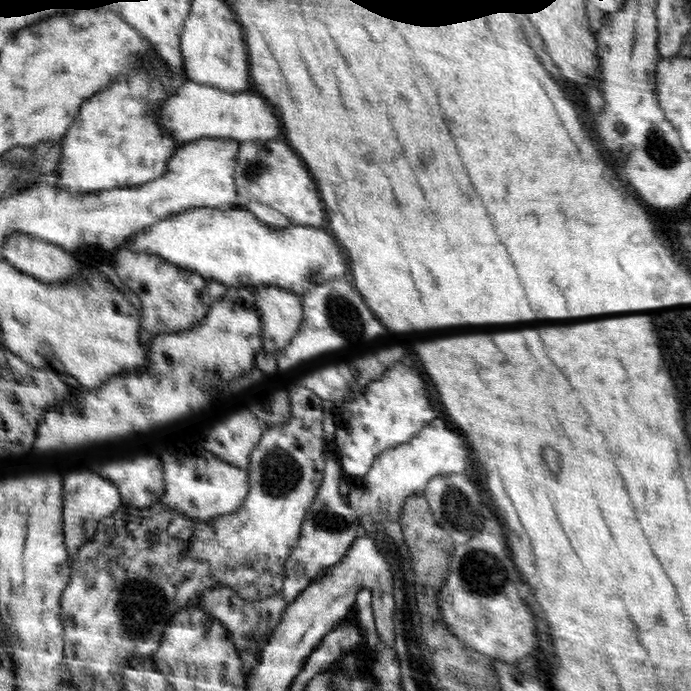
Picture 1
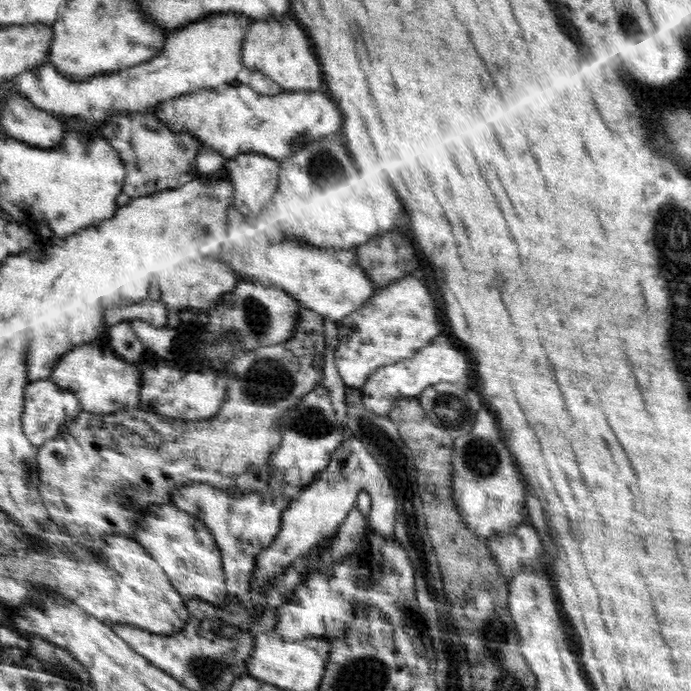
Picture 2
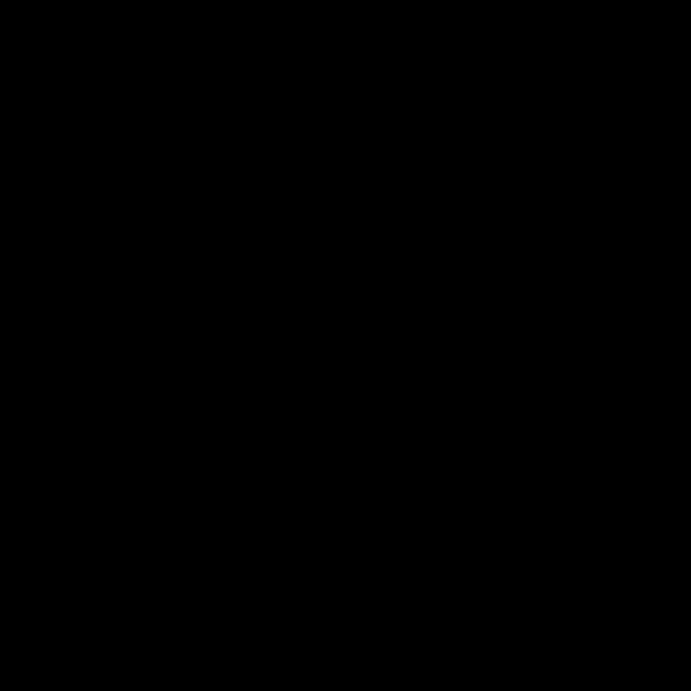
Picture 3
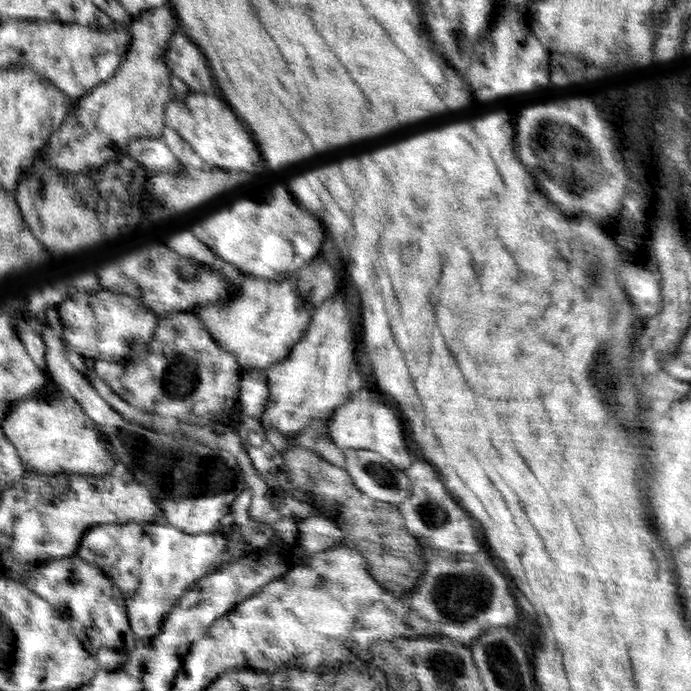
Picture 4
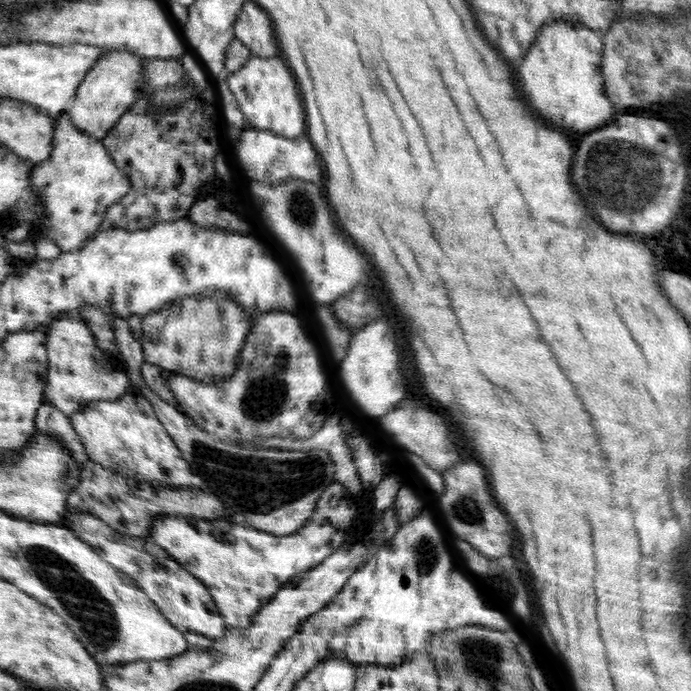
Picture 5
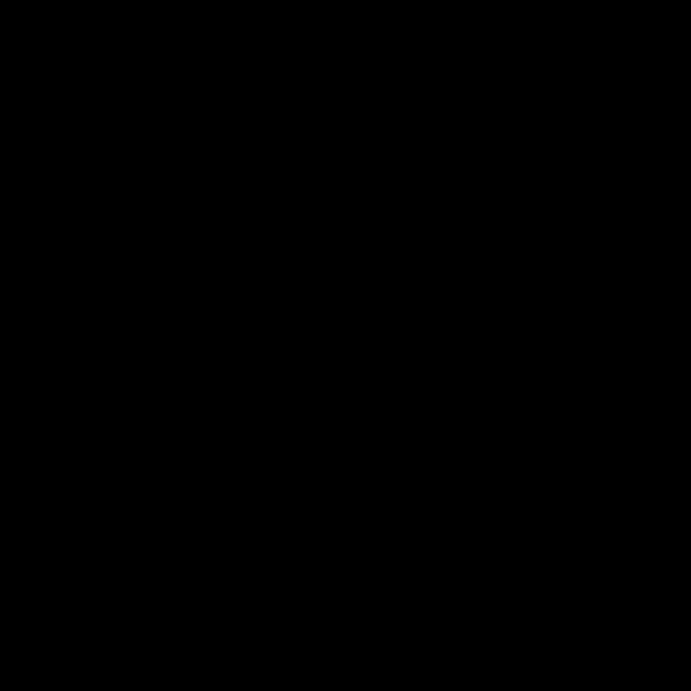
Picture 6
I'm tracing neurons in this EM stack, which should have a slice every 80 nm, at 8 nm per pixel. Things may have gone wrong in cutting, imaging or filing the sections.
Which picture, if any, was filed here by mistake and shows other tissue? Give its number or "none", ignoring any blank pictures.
none

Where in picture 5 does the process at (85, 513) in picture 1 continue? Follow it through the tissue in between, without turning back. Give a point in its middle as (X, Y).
(52, 422)

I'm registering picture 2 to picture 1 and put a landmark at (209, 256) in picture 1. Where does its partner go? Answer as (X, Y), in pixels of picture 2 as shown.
(206, 131)

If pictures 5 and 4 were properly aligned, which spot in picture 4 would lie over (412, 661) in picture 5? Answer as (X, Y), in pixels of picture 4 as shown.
(359, 675)

